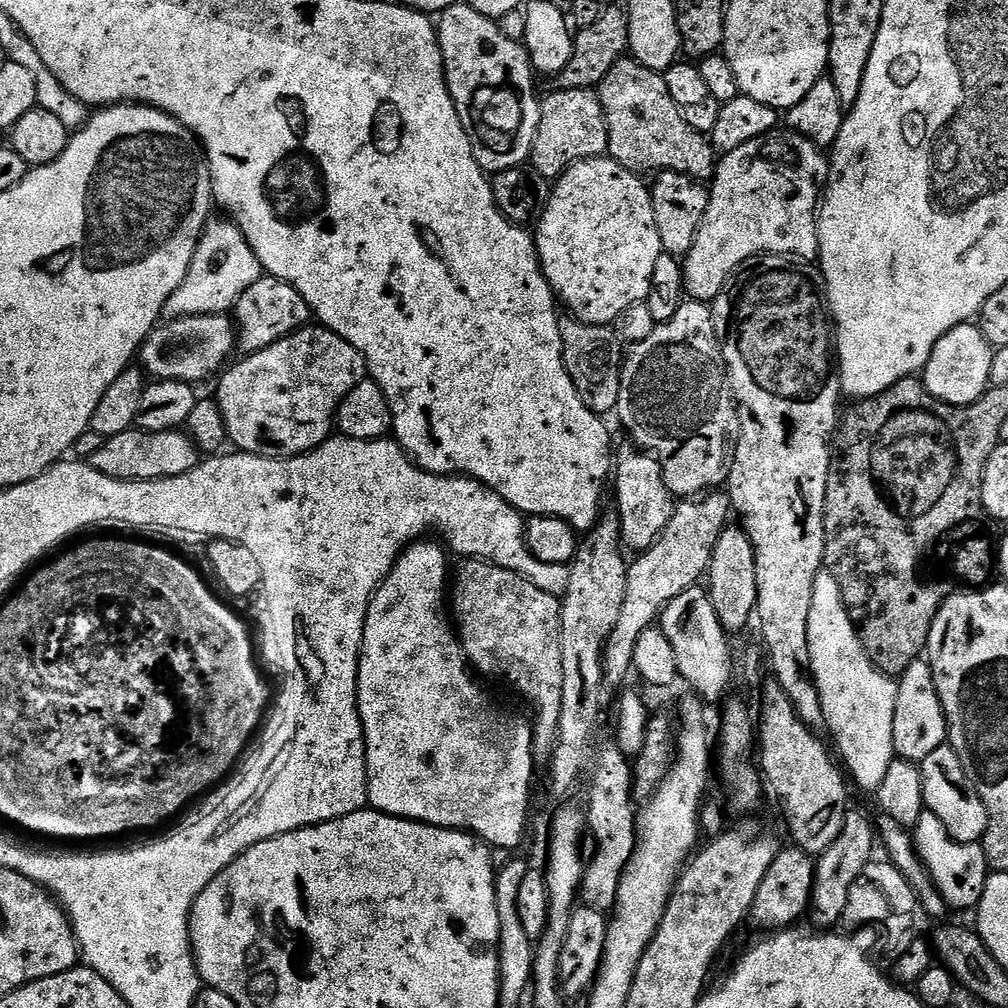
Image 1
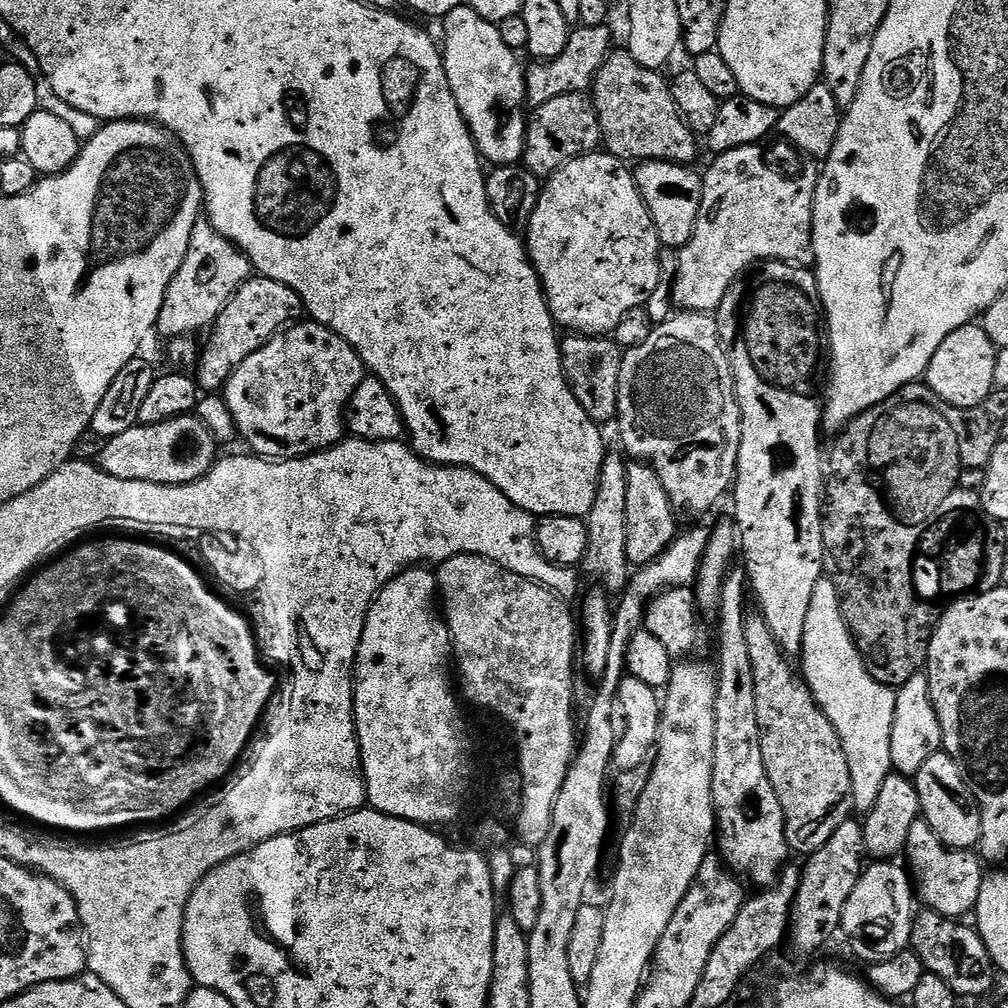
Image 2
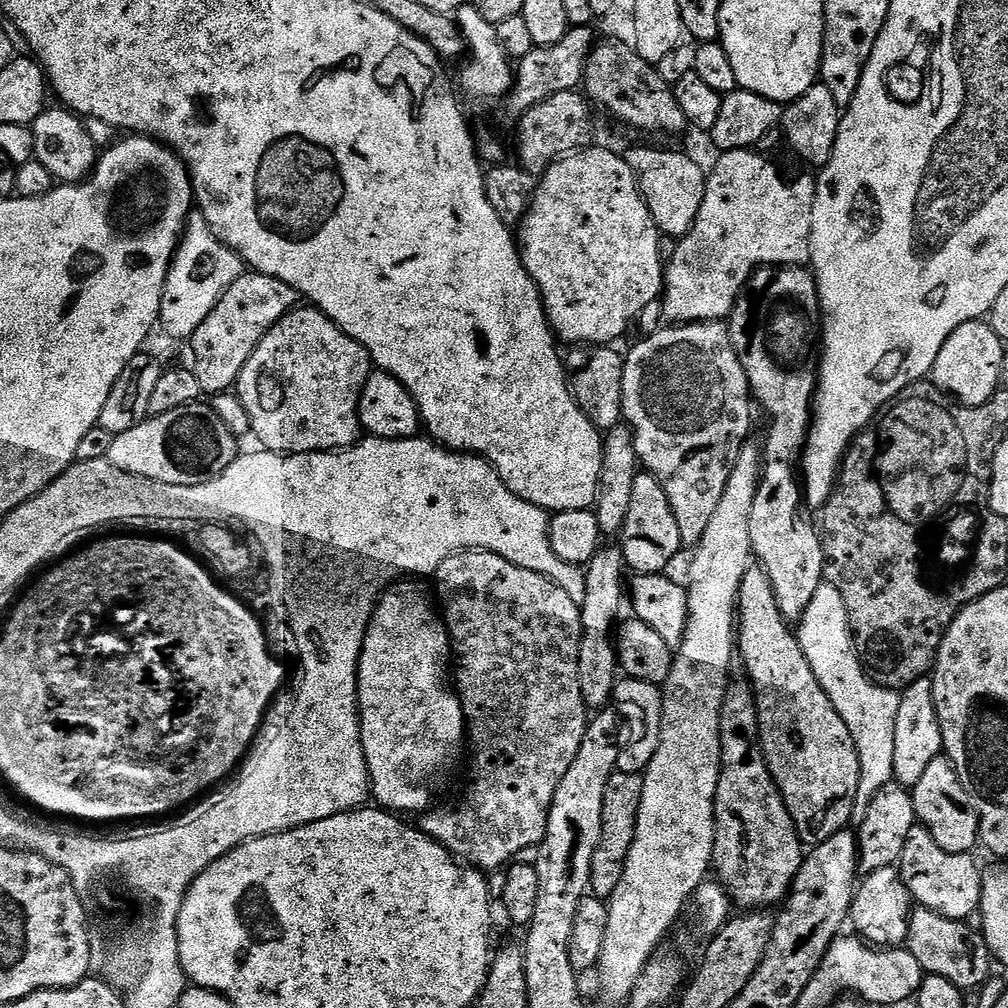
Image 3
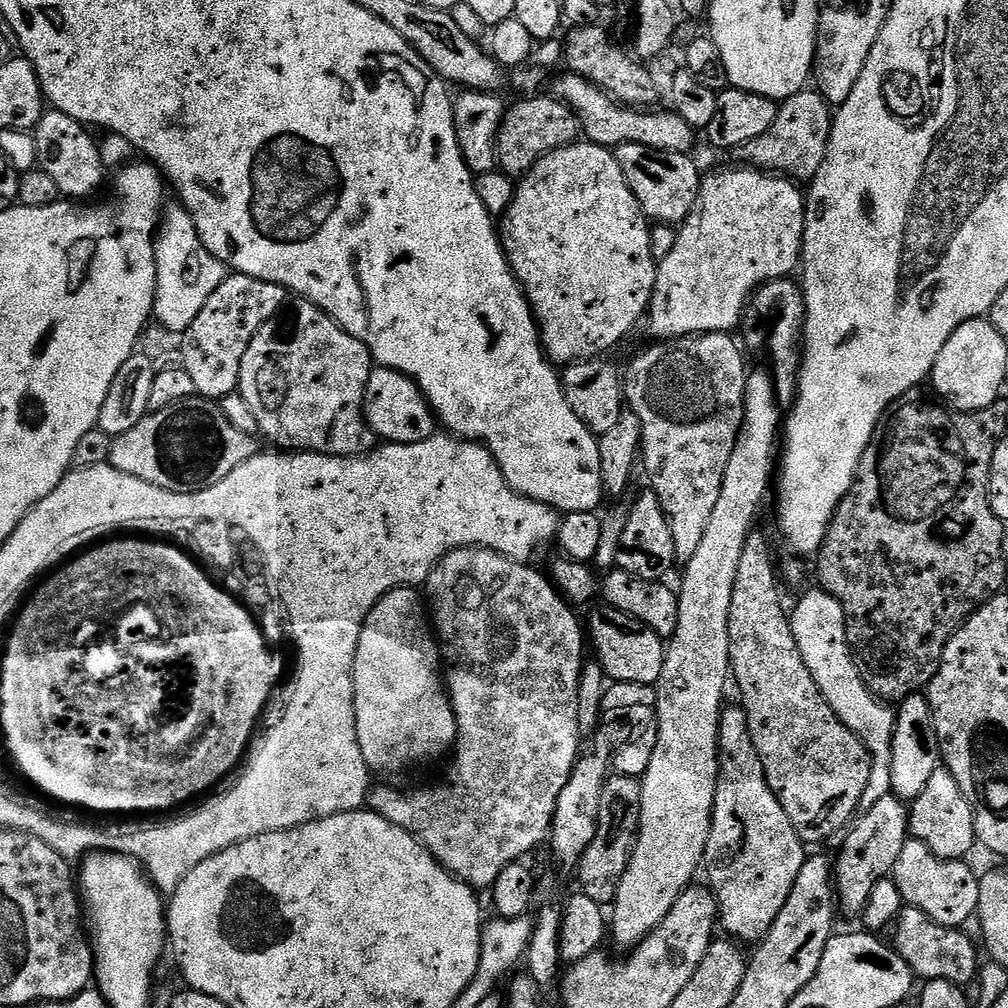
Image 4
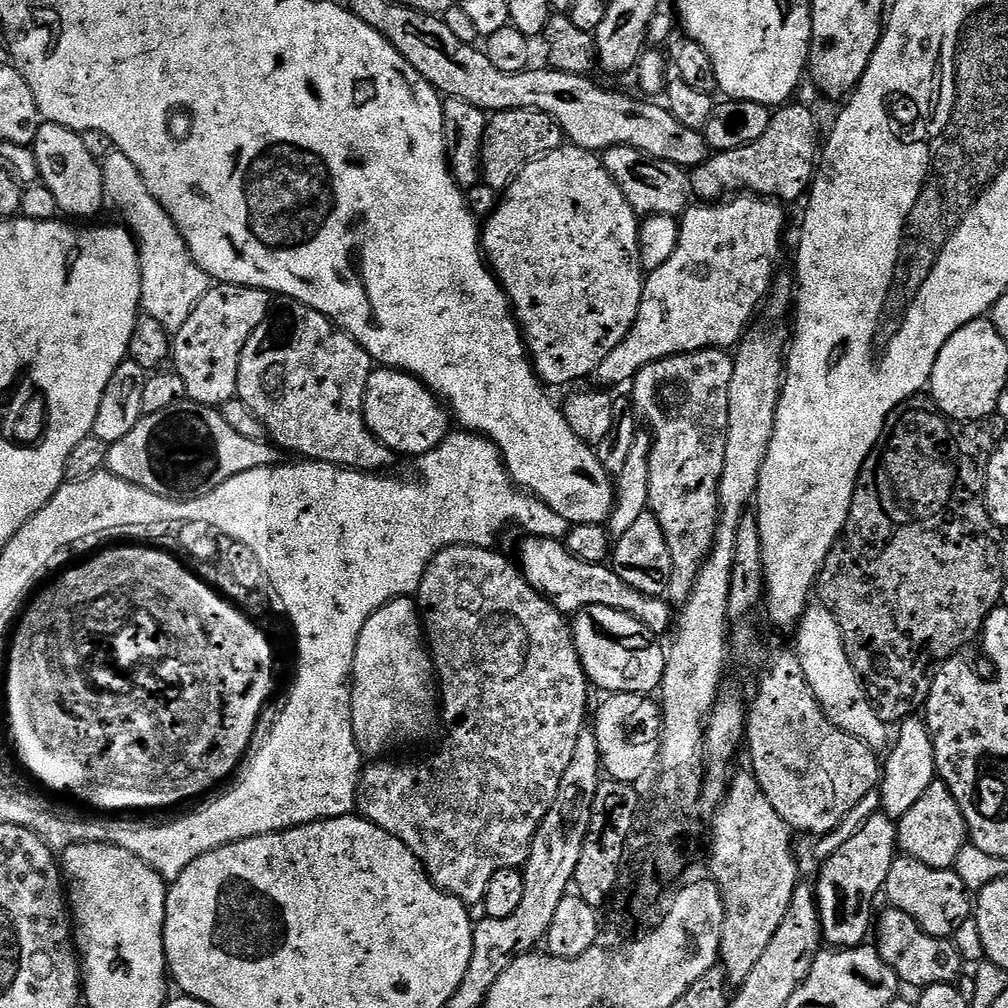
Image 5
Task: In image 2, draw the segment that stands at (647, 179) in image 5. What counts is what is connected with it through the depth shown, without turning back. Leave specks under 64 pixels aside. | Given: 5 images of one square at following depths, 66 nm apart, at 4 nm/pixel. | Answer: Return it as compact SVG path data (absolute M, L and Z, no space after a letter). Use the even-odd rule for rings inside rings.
M645 160L635 165L636 185L650 210L650 218L665 249L685 248L694 234L696 220L700 217L704 181L699 171L696 173L692 170L691 167L672 164L668 160Z

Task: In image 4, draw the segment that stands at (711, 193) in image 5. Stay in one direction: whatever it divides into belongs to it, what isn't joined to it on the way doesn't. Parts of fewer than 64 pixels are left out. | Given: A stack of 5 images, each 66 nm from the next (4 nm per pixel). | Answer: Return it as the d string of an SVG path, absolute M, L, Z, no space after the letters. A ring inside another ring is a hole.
M799 92L779 105L774 126L770 126L762 138L754 138L754 142L742 145L738 149L738 156L744 159L741 161L761 170L783 174L796 182L810 182L818 174L828 153L833 119L833 109L821 92Z

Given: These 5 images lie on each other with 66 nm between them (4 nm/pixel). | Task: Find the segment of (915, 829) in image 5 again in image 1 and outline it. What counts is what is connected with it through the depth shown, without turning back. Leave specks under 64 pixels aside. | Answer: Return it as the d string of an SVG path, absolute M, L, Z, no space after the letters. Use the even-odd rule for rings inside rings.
M945 742L938 746L938 750L926 754L926 758L919 761L919 765L925 809L933 812L938 822L946 826L950 838L963 844L981 843L988 829L988 811L982 798L976 793L975 786L968 780L966 770L951 744Z

